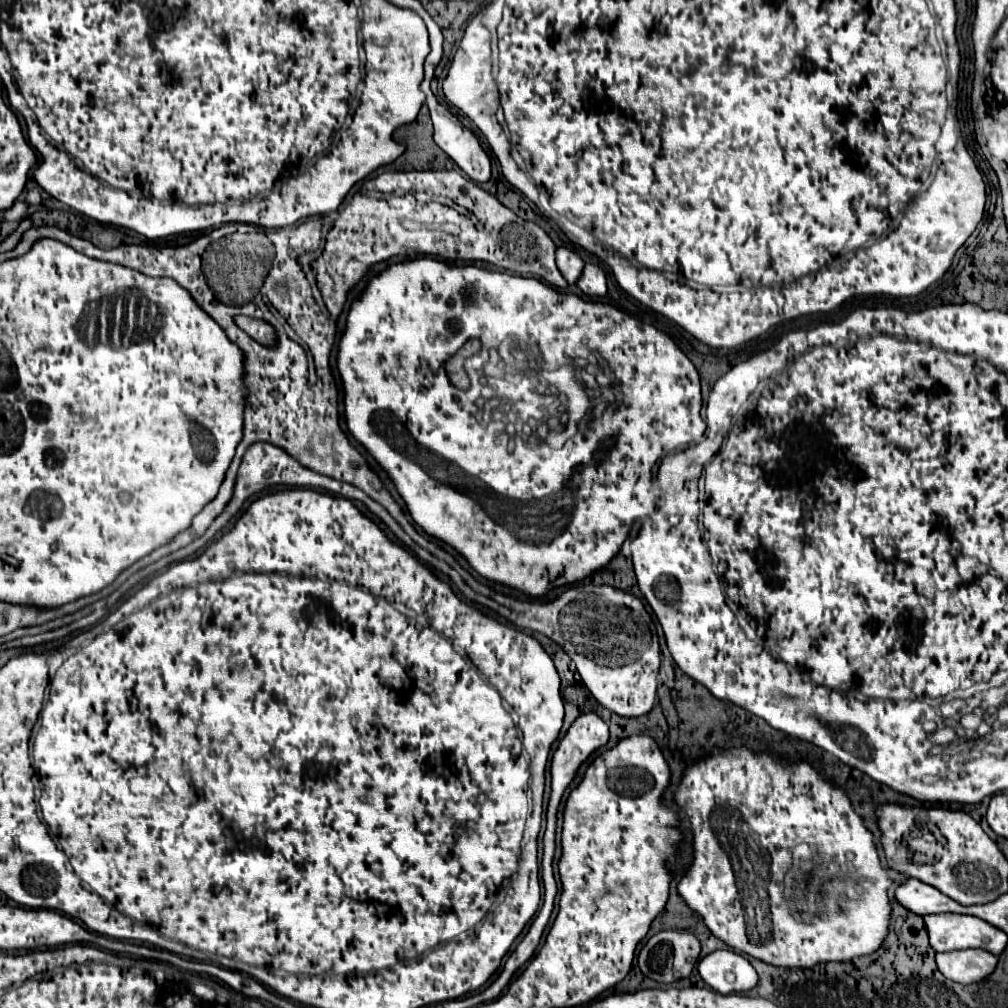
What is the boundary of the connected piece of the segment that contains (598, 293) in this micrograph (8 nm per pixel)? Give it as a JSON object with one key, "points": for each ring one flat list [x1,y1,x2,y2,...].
{"points":[[586,263,578,283,576,283,588,297,604,297,606,295,606,275,598,265]]}

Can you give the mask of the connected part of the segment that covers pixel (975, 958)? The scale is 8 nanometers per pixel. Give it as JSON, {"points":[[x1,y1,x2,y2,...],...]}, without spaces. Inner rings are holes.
{"points":[[984,949,936,953,936,965,940,973,946,979,962,985,970,985,986,979,994,971,996,961,998,959]]}

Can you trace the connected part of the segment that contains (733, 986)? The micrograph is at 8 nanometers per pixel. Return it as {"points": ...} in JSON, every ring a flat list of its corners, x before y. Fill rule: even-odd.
{"points":[[720,949,706,955,698,963,698,971,700,977,722,995,748,991,758,981,758,975,748,959,730,949]]}

